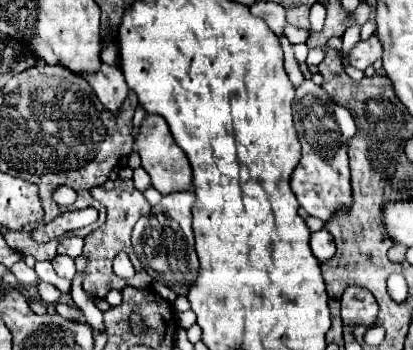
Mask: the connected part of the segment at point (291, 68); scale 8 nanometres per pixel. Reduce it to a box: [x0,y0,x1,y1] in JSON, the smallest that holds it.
[279,36,305,88]

